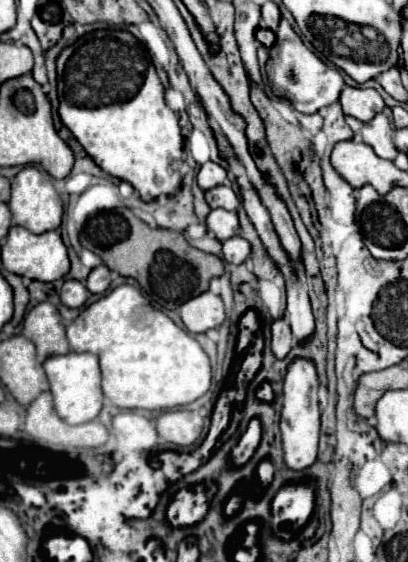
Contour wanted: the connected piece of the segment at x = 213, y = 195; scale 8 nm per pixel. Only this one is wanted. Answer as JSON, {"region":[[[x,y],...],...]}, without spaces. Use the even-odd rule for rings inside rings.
{"region":[[[225,185],[213,187],[213,189],[205,191],[205,199],[211,205],[211,209],[223,207],[227,211],[235,211],[239,207],[239,203],[241,203],[239,197],[237,197],[237,193],[231,187],[225,187]]]}

